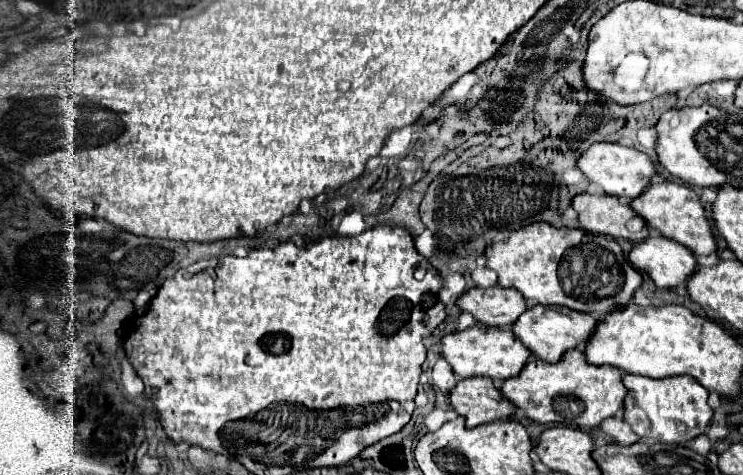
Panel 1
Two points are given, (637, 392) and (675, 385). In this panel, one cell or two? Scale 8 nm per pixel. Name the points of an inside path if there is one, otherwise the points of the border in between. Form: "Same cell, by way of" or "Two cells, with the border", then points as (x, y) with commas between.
Same cell, by way of (641, 399), (661, 388)

